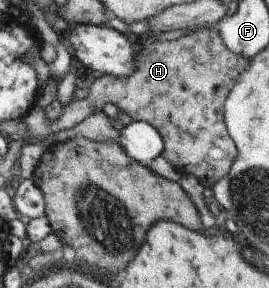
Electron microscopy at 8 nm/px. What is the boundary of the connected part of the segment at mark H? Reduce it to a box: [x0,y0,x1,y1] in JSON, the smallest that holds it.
[21,27,247,189]

